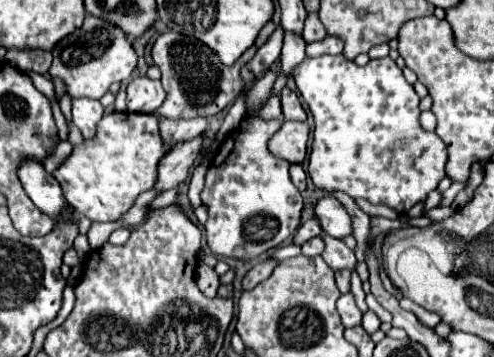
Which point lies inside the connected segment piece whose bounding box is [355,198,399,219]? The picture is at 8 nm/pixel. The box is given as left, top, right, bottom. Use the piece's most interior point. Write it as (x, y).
(372, 210)

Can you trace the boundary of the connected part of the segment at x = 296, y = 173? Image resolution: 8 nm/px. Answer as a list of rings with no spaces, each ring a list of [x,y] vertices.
[[[292,165],[292,167],[290,167],[290,177],[292,177],[292,183],[294,183],[300,191],[306,189],[306,173],[304,173],[302,165]]]

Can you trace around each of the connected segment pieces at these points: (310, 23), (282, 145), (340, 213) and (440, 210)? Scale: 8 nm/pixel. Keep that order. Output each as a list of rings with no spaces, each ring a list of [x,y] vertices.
[[[308,15],[308,17],[306,17],[302,35],[304,35],[304,39],[306,39],[308,43],[310,43],[310,41],[320,41],[326,37],[327,32],[320,19],[318,19],[318,15]]]
[[[284,121],[280,131],[270,139],[268,147],[276,157],[286,159],[288,163],[302,163],[306,157],[310,127],[306,123]]]
[[[326,195],[324,199],[318,201],[314,215],[320,219],[322,229],[330,237],[344,239],[344,237],[352,235],[352,219],[350,219],[348,211],[342,207],[342,203],[338,199],[334,199],[332,195]]]
[[[437,206],[430,211],[428,211],[425,216],[431,219],[433,222],[440,222],[449,218],[453,214],[453,209],[451,207],[440,207]]]

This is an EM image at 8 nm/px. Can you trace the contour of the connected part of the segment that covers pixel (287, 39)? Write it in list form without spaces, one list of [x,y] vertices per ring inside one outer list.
[[[284,31],[284,47],[282,47],[282,57],[280,57],[282,75],[274,83],[274,91],[272,93],[280,93],[282,91],[282,87],[286,85],[286,79],[290,77],[290,71],[294,69],[294,65],[298,65],[306,57],[304,47],[306,47],[306,41],[300,35],[296,35],[292,31]]]

